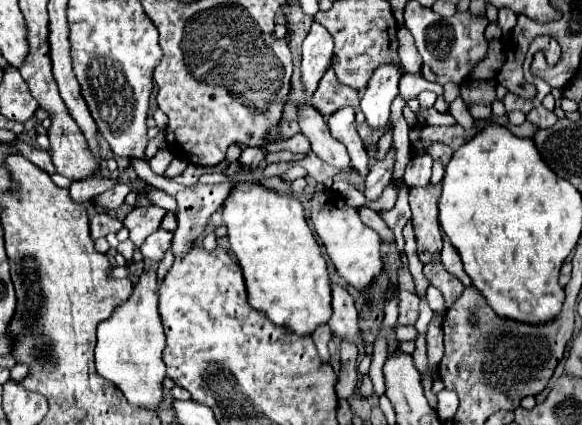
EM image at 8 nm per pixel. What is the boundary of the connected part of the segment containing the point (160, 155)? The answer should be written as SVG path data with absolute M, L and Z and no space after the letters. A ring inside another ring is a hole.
M162 149L156 152L156 155L150 160L150 168L156 172L156 174L164 174L170 162L175 158L174 154L170 150Z

